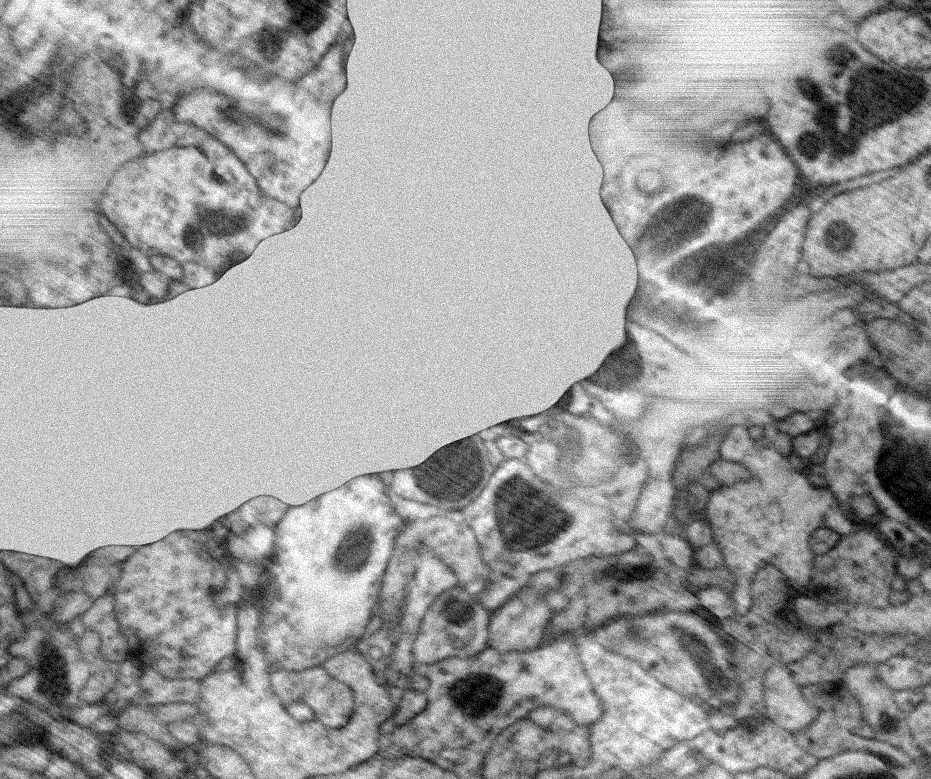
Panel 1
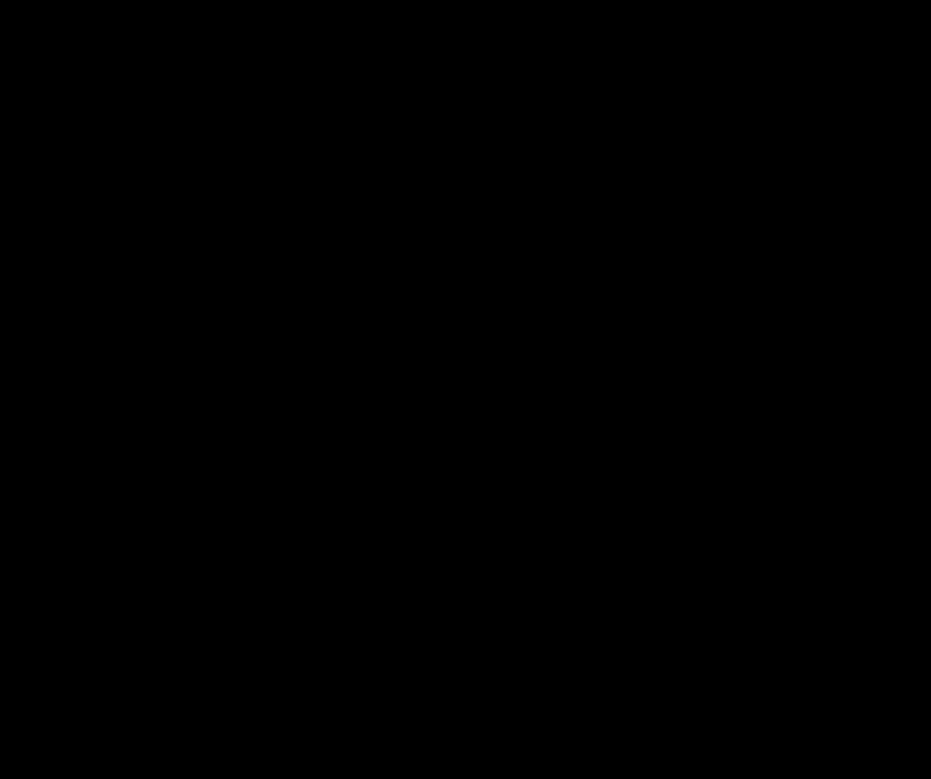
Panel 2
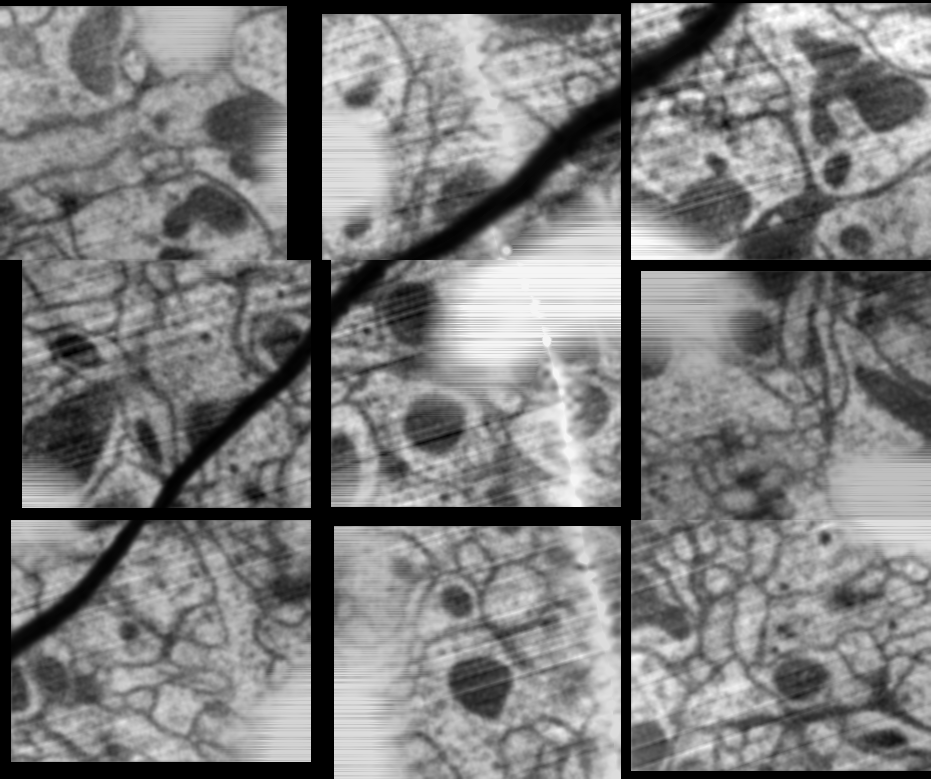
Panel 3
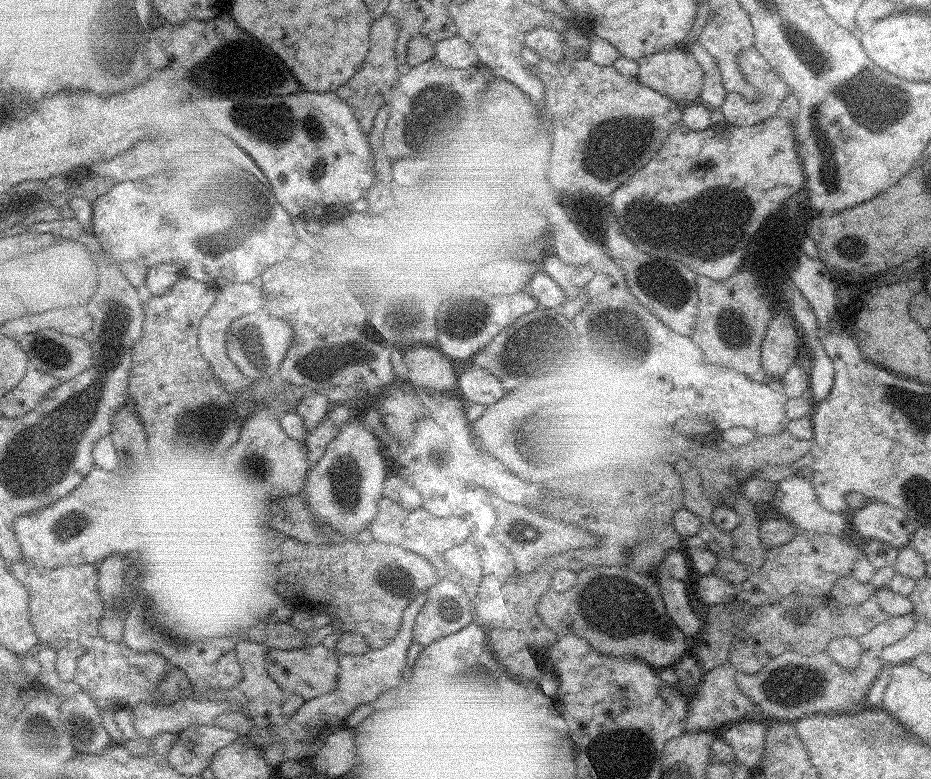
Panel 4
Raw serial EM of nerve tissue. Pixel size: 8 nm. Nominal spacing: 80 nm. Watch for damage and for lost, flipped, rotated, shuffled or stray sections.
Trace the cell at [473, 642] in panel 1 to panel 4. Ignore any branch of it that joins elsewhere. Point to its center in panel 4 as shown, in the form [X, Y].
[448, 609]

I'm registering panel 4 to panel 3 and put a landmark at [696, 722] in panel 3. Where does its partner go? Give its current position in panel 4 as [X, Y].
[682, 730]

